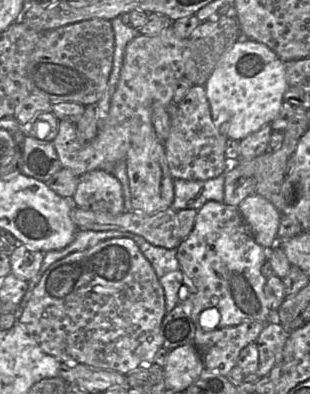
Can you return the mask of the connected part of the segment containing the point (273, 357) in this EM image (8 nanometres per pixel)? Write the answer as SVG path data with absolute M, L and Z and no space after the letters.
M268 323L255 340L259 351L256 373L267 375L280 361L289 334L279 323Z

